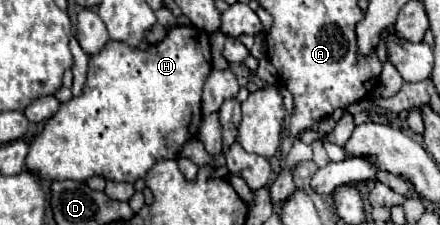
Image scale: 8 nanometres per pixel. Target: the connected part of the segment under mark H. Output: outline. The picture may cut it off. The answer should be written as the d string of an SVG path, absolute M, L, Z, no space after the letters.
M169 26L167 28L167 36L165 40L139 50L139 46L131 46L131 44L117 44L115 40L109 40L105 44L105 48L97 54L97 56L89 56L89 70L87 70L87 80L83 86L83 92L79 96L73 96L71 100L63 102L59 106L59 110L47 120L43 132L31 142L31 150L27 154L25 160L25 168L31 170L33 174L47 178L47 180L75 180L75 182L85 182L91 176L103 176L105 180L113 180L113 182L129 182L133 184L139 178L145 178L147 172L153 168L155 162L159 160L175 160L179 158L179 152L183 150L183 146L191 140L197 138L199 134L199 126L201 126L201 90L203 84L207 80L211 72L211 44L209 44L209 34L197 26Z

